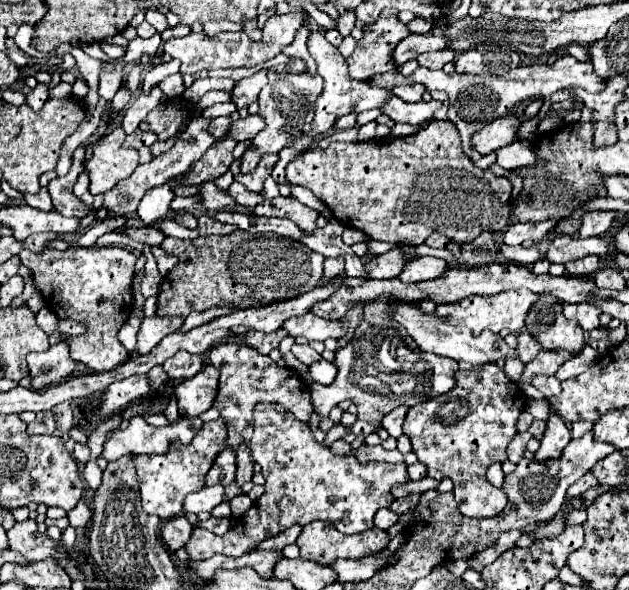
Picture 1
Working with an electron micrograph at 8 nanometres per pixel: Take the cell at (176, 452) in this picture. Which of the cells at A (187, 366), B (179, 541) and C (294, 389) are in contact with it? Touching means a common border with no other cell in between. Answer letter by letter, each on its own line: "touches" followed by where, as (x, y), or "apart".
A: apart
B: touches (172, 518)
C: touches (226, 429)

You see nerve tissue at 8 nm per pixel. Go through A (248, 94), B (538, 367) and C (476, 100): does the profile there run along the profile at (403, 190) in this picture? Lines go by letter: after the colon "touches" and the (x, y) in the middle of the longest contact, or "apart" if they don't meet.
A: apart
B: apart
C: touches (459, 138)

